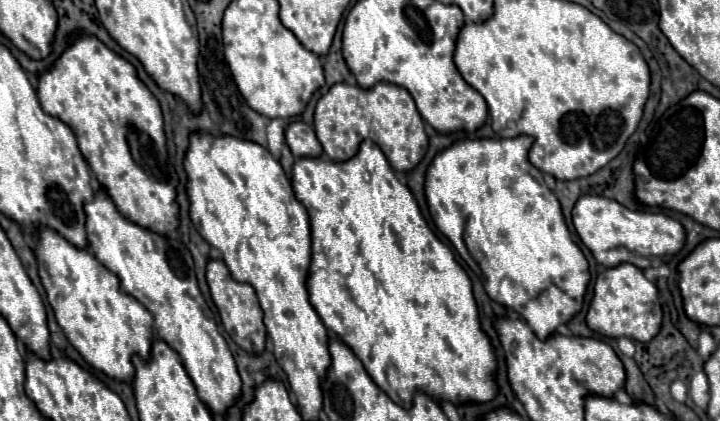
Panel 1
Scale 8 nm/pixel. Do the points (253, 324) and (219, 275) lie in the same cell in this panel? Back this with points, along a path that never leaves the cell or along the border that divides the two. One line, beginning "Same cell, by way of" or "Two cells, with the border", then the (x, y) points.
Same cell, by way of (225, 304)

